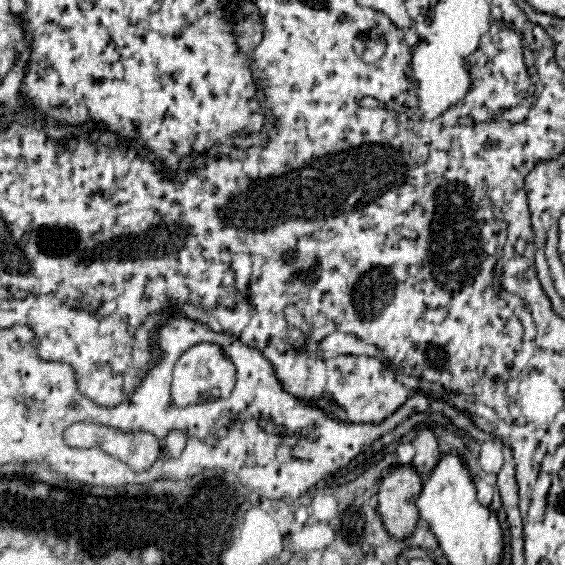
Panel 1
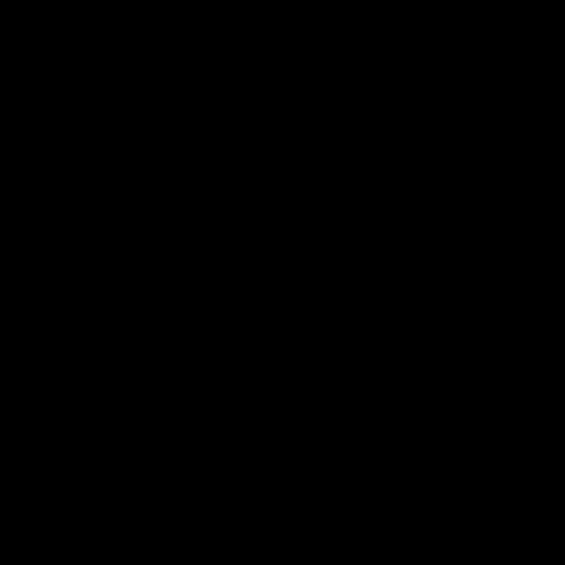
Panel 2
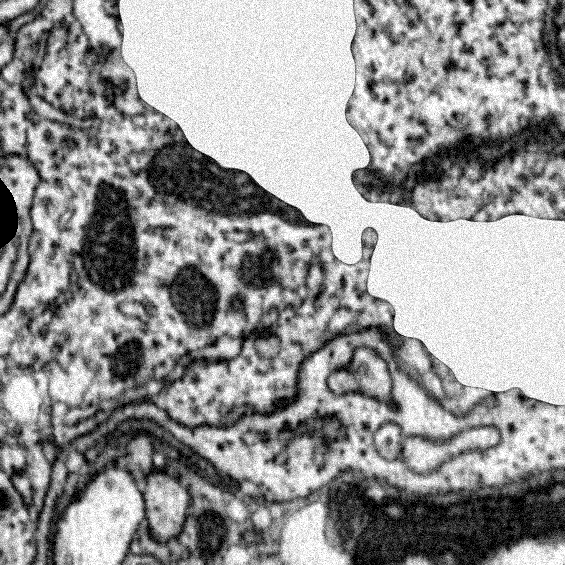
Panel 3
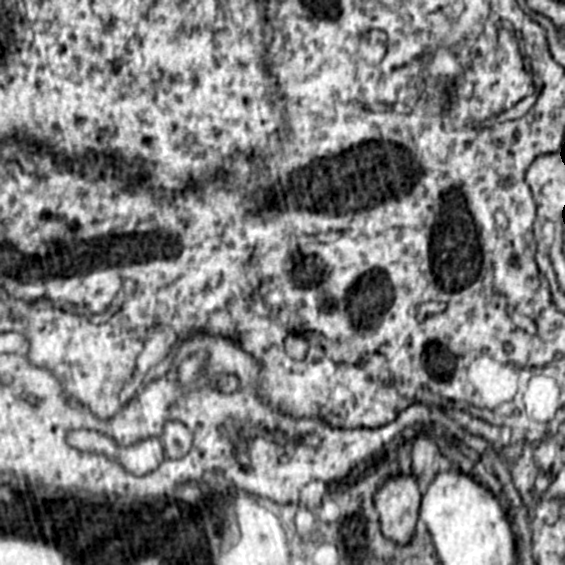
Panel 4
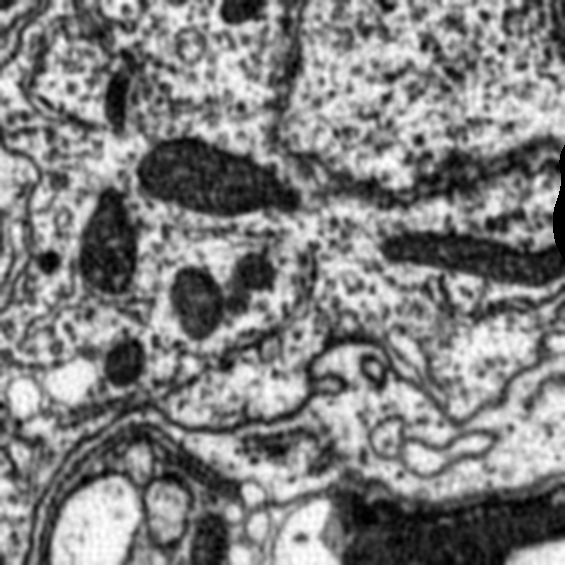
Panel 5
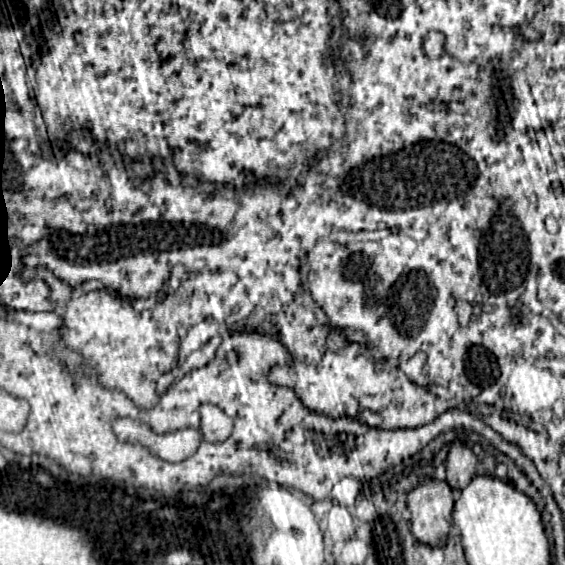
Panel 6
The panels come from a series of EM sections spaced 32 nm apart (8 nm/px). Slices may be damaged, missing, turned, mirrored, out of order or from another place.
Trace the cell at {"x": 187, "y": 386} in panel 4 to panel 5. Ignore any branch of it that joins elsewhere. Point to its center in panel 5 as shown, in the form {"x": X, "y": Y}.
{"x": 373, "y": 368}

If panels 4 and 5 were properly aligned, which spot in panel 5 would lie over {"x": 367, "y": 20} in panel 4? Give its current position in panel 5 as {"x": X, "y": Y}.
{"x": 197, "y": 20}

